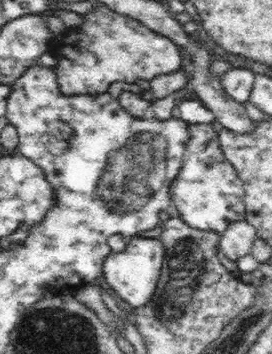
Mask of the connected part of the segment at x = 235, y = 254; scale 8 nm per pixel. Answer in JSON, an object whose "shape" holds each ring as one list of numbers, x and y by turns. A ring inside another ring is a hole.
{"shape":[[235,221,221,236,221,250,230,261,238,261,251,253,256,229,247,221]]}

